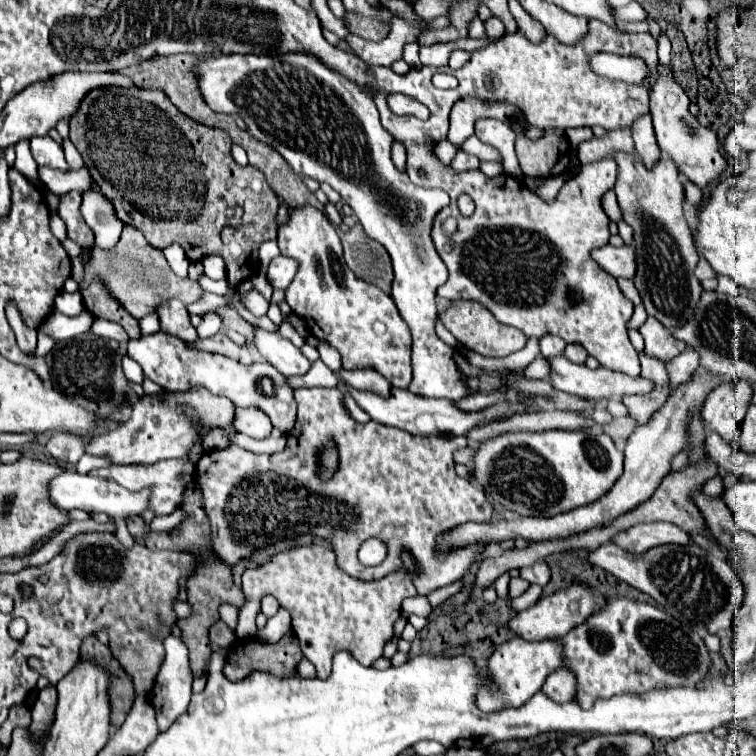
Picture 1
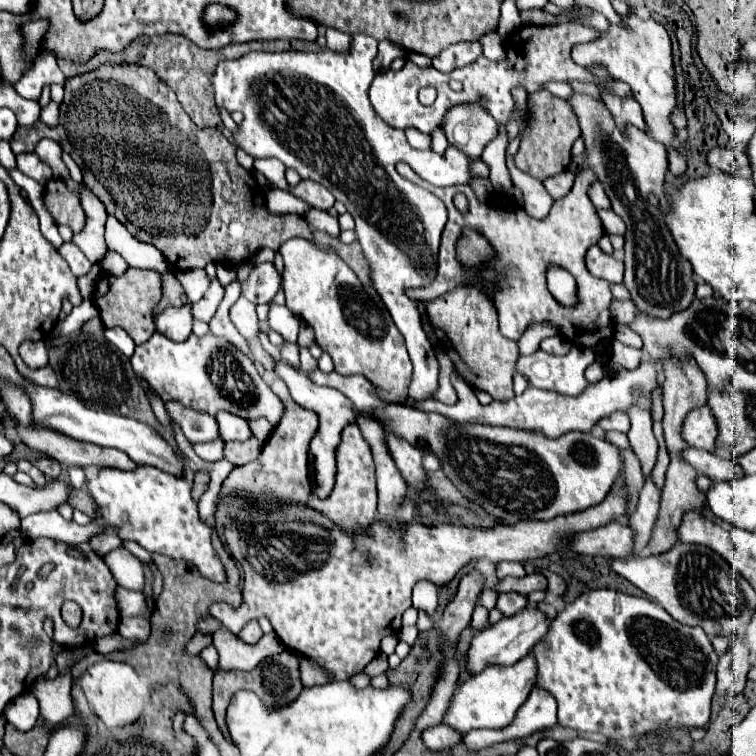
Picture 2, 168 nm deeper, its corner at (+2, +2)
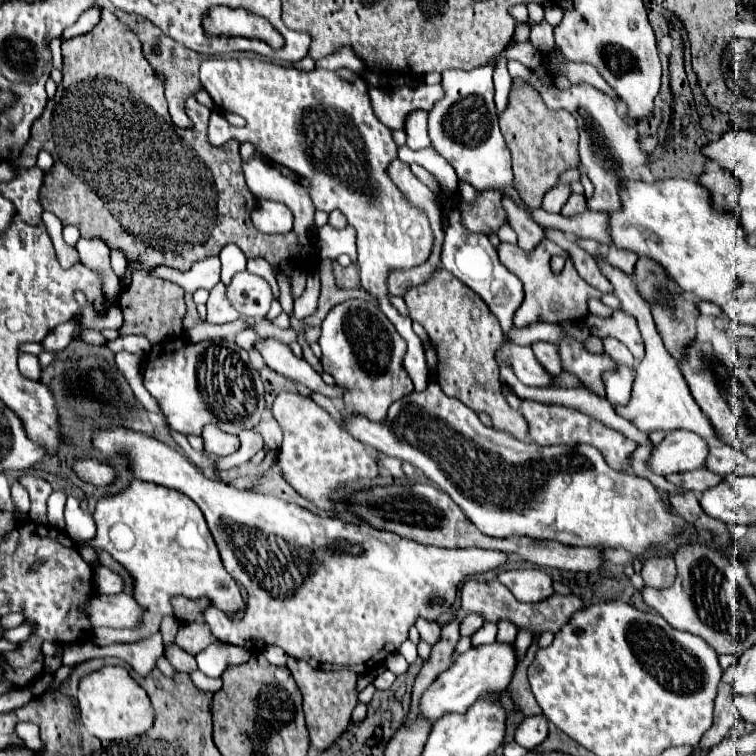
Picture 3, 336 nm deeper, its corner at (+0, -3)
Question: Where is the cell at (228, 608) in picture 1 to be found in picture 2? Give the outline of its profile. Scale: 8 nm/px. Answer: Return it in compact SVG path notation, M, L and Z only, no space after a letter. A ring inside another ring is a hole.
M221 628L213 634L213 646L219 652L219 664L213 668L221 670L243 670L249 672L261 660L275 656L283 650L283 644L274 631L263 637L257 644L249 645L239 640L239 636L231 634L227 628Z

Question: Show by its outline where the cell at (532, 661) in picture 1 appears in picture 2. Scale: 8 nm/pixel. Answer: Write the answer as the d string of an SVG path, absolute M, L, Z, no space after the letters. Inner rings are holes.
M531 654L507 668L499 668L499 666L485 668L481 676L473 676L465 680L459 686L459 692L455 690L451 704L441 722L453 728L455 732L459 732L461 736L465 736L469 730L475 728L491 728L491 730L505 728L515 718L519 706L527 700L533 684L535 684L535 660L531 660Z

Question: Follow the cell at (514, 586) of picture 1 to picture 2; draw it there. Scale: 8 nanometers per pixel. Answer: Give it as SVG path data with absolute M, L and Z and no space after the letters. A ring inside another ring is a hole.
M501 594L495 608L505 618L509 618L509 616L515 616L517 612L521 612L525 606L527 606L527 596L521 596L521 594Z

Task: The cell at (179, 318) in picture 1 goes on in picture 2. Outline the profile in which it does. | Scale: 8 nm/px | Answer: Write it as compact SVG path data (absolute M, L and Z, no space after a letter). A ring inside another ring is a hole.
M213 278L209 290L205 292L205 296L199 302L193 304L193 318L203 320L203 322L209 322L215 316L217 306L223 300L223 296L225 296L225 288L219 284L217 278Z

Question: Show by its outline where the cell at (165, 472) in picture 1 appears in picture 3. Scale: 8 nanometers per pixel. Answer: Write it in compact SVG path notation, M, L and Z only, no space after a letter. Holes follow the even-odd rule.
M133 479L123 491L99 497L93 517L97 523L97 535L87 541L77 541L77 547L109 551L113 559L117 559L135 577L133 597L145 609L143 625L135 631L95 629L95 645L105 647L113 641L139 641L159 631L161 617L173 615L169 603L173 595L185 595L189 599L205 595L217 609L225 613L245 607L237 583L223 569L225 565L221 561L221 555L217 553L213 535L205 525L201 509L197 509L197 505L193 505L193 501L189 501L189 497L185 497L183 493L153 485L151 481Z

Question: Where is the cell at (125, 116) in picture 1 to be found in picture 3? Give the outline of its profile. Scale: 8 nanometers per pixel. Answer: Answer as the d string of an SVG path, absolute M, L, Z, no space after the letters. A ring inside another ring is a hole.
M101 9L101 21L93 31L73 37L61 45L63 49L63 83L57 87L55 99L47 101L43 115L33 123L29 145L23 151L45 149L53 155L53 171L45 177L41 187L41 207L55 213L63 225L75 225L81 237L103 237L109 247L127 251L127 259L139 267L133 273L133 283L121 291L123 325L119 331L125 335L143 335L155 345L165 337L181 335L181 319L186 313L184 292L171 281L153 279L147 271L155 265L167 265L187 271L193 263L215 257L219 251L235 243L247 257L263 257L271 265L279 265L279 257L299 257L299 237L289 231L285 235L263 235L251 221L257 199L249 193L245 177L241 173L239 143L229 141L221 147L213 147L207 137L207 125L211 111L199 105L195 99L187 99L187 115L193 121L191 129L179 129L173 125L167 99L163 93L163 81L151 69L141 53L141 43L117 17Z

